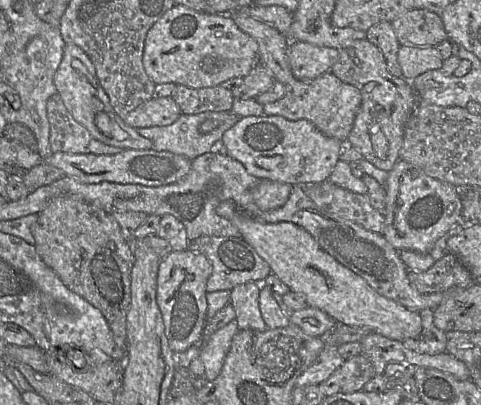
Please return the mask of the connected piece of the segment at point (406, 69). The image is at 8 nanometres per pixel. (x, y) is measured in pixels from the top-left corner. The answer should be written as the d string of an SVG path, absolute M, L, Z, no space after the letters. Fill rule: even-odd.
M410 45L400 46L398 63L404 79L412 81L426 71L441 69L443 58L436 46L416 47Z

